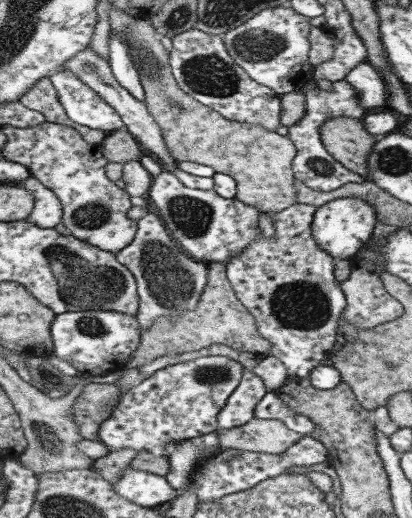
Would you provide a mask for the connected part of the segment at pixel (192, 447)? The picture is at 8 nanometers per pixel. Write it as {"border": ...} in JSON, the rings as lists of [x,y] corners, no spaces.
{"border":[[[217,433],[203,435],[200,441],[191,441],[191,439],[184,441],[168,455],[170,467],[164,477],[170,482],[171,488],[181,488],[190,479],[194,463],[203,450],[203,445],[205,447],[219,445]]]}

